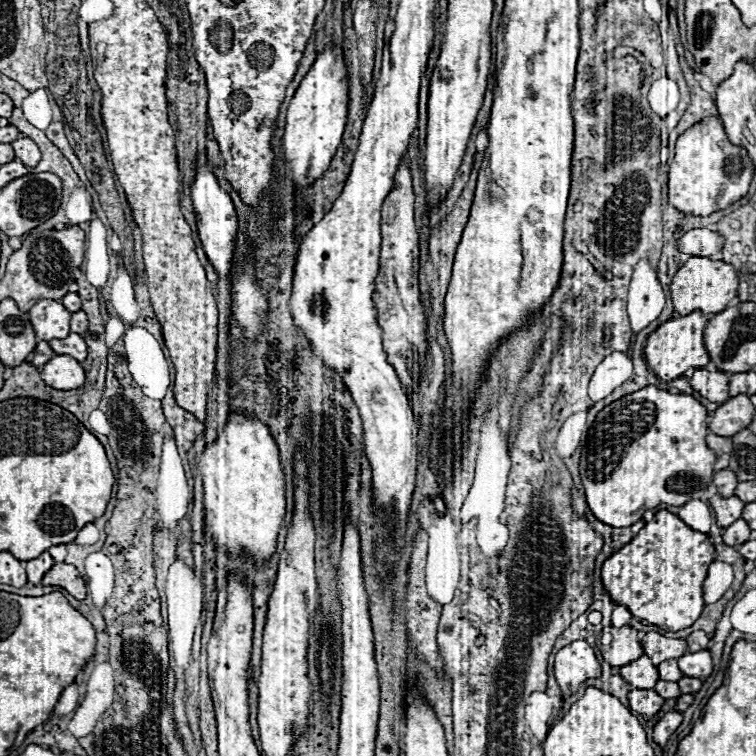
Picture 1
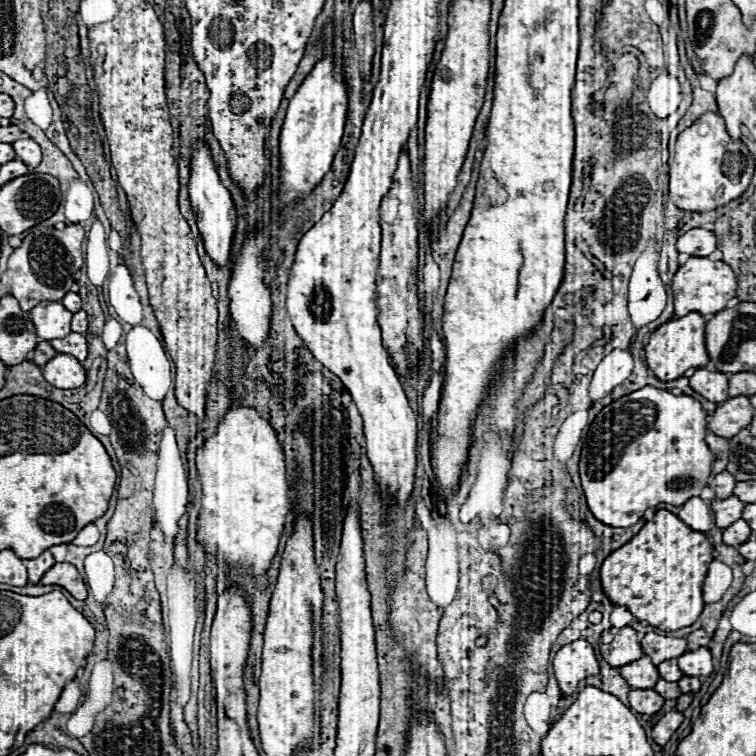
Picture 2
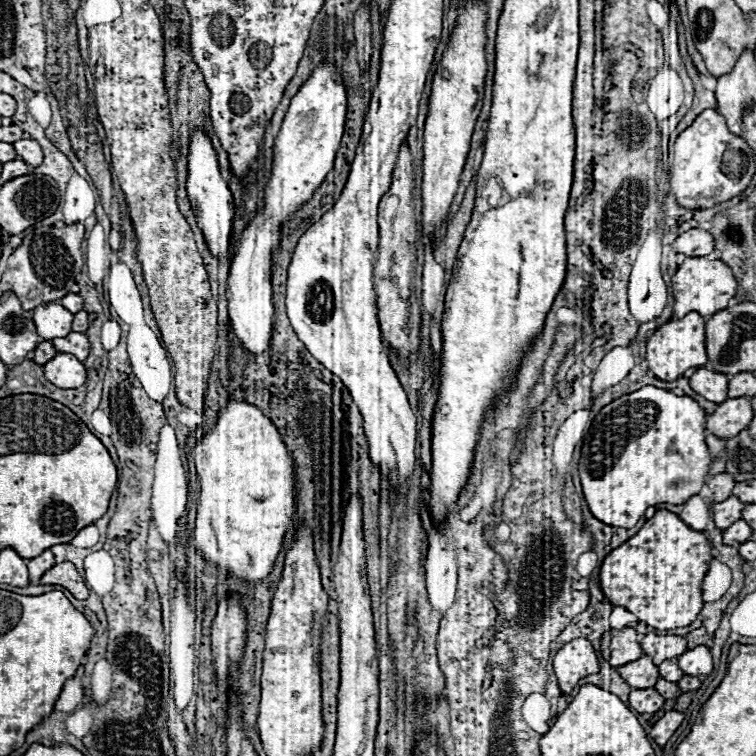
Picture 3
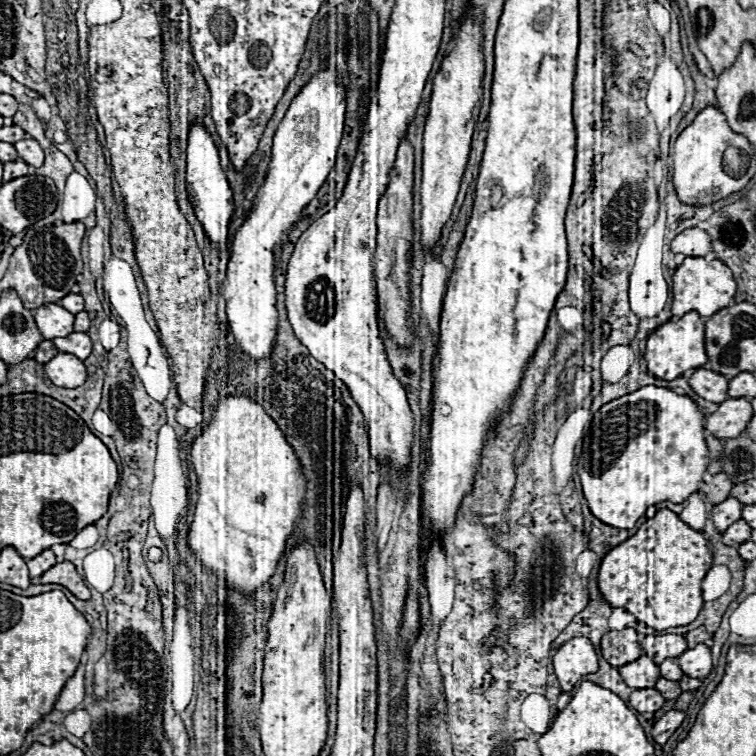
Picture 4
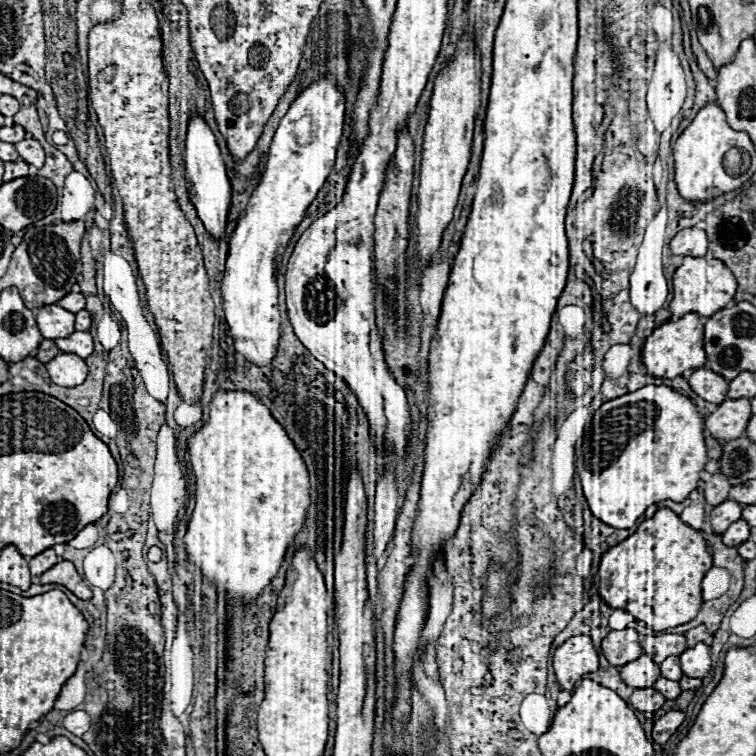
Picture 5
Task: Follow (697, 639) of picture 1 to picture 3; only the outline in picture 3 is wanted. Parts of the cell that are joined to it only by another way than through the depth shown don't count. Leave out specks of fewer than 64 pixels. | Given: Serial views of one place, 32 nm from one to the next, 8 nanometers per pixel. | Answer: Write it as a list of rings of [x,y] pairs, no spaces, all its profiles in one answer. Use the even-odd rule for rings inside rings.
[[[698,628],[698,630],[690,632],[690,634],[686,634],[686,640],[688,640],[688,648],[692,650],[692,648],[696,648],[700,644],[706,644],[710,640],[710,636],[708,636],[706,628]]]

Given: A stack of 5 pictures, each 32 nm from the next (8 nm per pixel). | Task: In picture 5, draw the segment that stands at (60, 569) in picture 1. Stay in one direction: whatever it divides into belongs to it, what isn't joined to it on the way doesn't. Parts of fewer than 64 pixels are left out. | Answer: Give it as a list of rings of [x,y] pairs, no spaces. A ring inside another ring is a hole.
[[[64,560],[64,562],[58,562],[56,566],[52,566],[50,570],[46,570],[42,576],[40,576],[40,582],[42,584],[62,584],[66,586],[68,590],[72,590],[80,600],[90,600],[92,598],[92,590],[86,586],[86,582],[80,578],[80,574],[76,572],[74,564]]]

